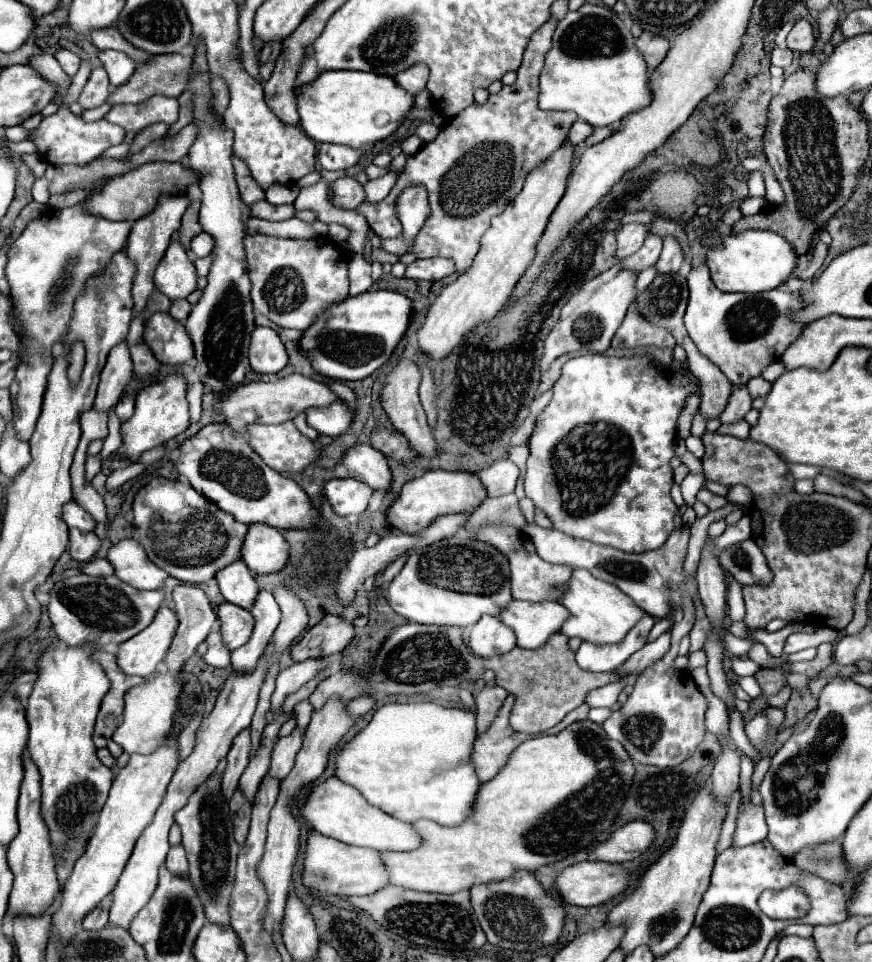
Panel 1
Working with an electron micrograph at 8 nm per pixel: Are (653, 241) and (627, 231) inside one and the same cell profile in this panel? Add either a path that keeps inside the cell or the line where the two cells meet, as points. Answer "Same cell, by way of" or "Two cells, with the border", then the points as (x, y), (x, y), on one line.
Two cells, with the border (620, 262), (641, 249), (650, 231)

